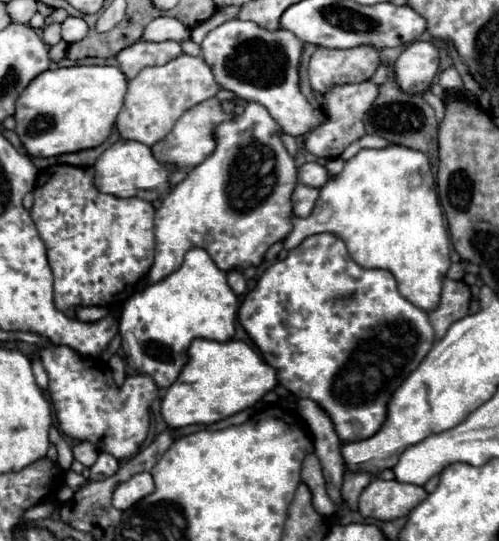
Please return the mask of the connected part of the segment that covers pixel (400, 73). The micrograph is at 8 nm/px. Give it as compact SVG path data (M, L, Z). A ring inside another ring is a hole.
M413 41L403 49L393 65L395 81L401 91L407 91L409 95L423 95L431 87L437 65L437 47L429 41Z

